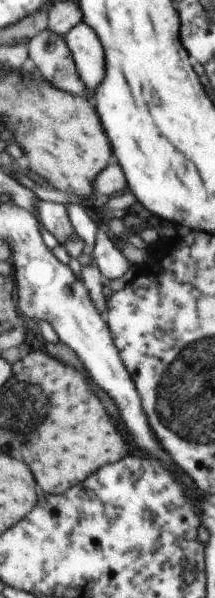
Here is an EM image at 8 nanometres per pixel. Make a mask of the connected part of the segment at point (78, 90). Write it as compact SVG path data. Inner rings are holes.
M46 30L28 43L29 59L36 62L40 74L54 86L76 96L90 96L74 63L68 44L54 32Z

